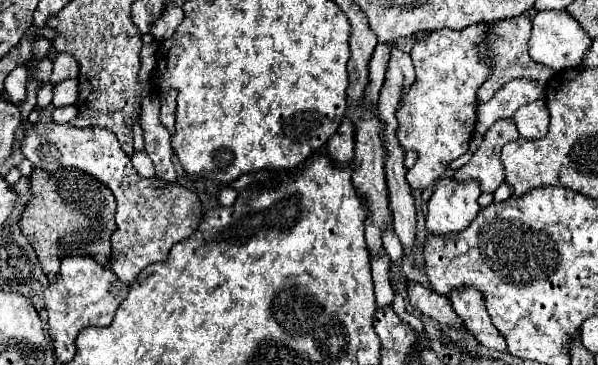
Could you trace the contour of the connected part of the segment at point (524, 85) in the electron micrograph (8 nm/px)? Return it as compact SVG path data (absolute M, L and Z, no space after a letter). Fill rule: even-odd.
M514 79L498 89L498 93L484 105L478 105L478 119L476 119L476 131L486 133L492 123L504 117L512 117L516 109L536 101L544 95L544 85L538 85L538 81L530 79Z

